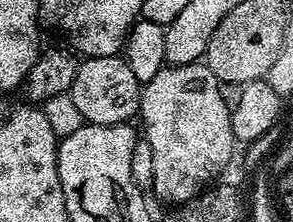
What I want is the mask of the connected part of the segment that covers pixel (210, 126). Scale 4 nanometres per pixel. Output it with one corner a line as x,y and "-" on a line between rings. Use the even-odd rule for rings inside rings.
206,62
177,65
164,65
148,83
142,84
139,96
138,118
143,119
143,131
147,143
153,149
153,181
151,187
167,205
181,205
187,195
195,192
195,187
203,184
203,179
215,175
219,168
232,166
231,154
237,148
237,140
231,124
231,111
225,109
221,101
219,78
208,69

